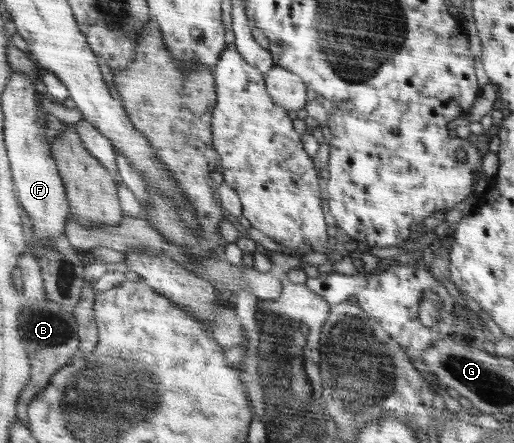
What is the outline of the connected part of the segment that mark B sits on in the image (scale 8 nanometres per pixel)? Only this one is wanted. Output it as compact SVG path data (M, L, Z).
M48 299L41 310L30 309L24 304L18 314L18 327L20 341L29 354L31 362L31 377L29 384L20 395L17 401L17 419L26 427L28 425L27 407L40 391L44 391L53 375L68 362L74 361L78 356L79 339L77 334L77 323L74 320L73 312L60 307L58 303Z

